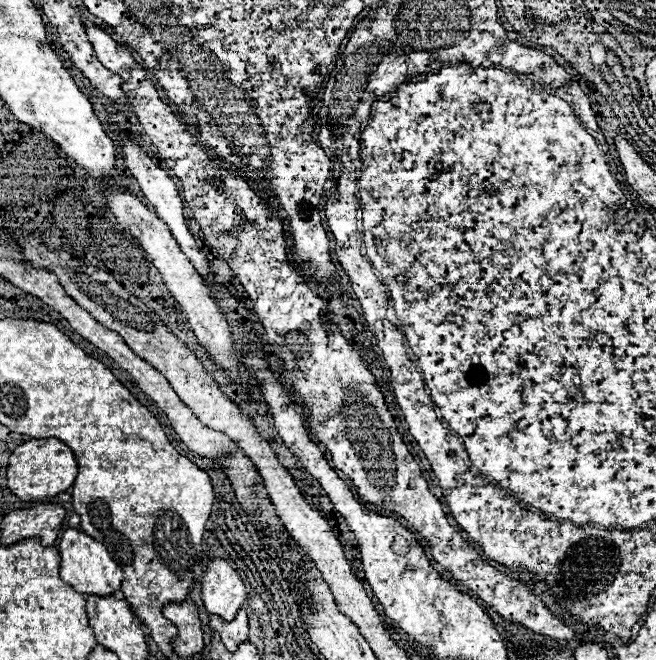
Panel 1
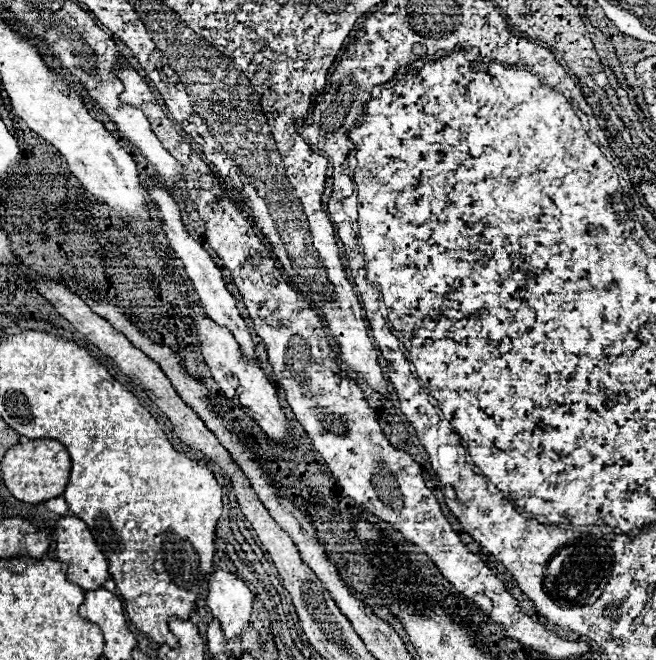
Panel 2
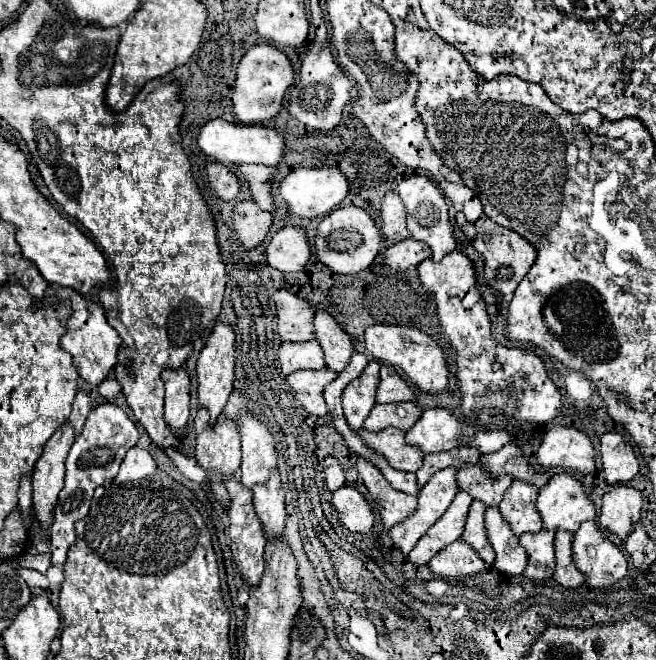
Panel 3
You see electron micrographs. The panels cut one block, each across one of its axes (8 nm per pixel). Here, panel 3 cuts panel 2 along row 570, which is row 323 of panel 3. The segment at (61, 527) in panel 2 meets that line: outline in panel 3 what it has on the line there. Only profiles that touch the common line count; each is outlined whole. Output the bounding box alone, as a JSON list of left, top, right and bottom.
[56,288,122,386]

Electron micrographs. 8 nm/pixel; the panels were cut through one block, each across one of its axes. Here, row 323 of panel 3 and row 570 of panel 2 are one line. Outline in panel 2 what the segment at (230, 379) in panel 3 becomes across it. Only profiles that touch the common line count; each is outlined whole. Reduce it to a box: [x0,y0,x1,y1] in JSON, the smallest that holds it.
[206,570,252,638]

